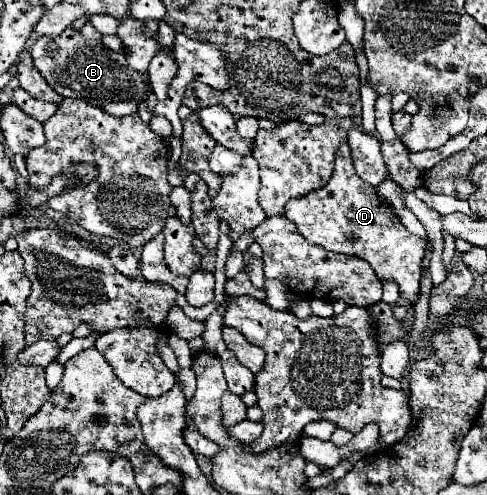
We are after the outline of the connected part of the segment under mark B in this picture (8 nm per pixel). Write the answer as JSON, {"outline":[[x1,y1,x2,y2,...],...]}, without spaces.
{"outline":[[71,26,65,28,61,36,37,38,31,46,31,56,35,68,59,96,83,98,85,102,91,102,91,106,99,106,109,114,115,114,117,118,135,114,139,100,149,92,149,86,143,82,141,74,127,64,123,54,115,54,99,40,85,38]]}

